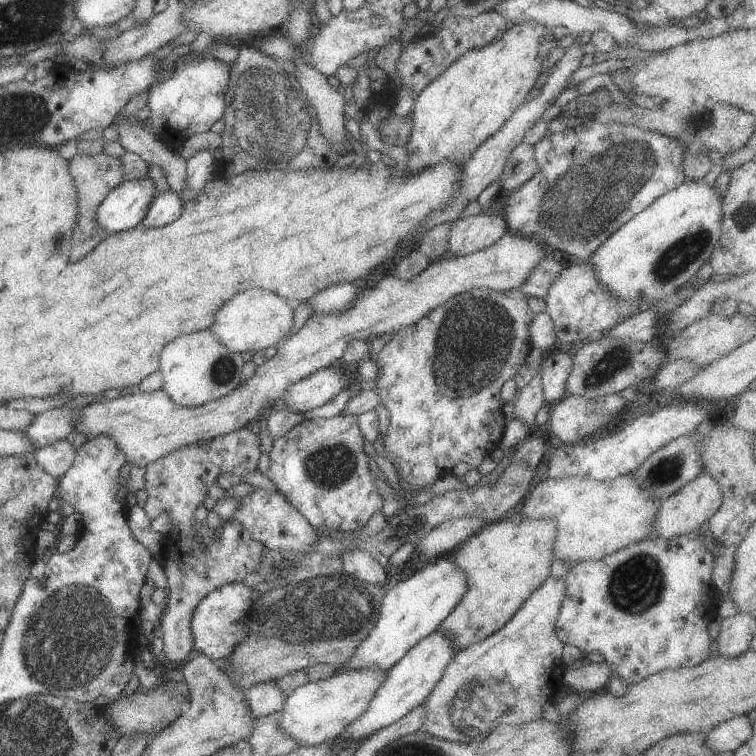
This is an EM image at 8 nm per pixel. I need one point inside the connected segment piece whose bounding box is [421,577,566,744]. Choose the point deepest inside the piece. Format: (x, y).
(507, 678)

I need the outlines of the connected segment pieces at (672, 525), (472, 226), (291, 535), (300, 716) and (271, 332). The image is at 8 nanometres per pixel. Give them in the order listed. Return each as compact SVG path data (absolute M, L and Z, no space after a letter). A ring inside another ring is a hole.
M703 471L692 482L688 482L686 486L680 488L676 494L661 500L658 512L656 512L656 520L654 520L654 532L646 540L654 540L654 538L672 540L678 536L688 535L690 532L700 529L705 522L710 521L720 506L722 506L720 484L708 472Z
M484 214L454 220L447 256L462 257L493 246L509 233L504 214Z
M254 488L253 493L241 499L229 522L240 522L246 532L250 532L250 536L267 549L298 550L307 554L317 546L319 541L316 530L280 492Z
M372 666L362 670L345 670L328 679L298 686L288 694L284 708L280 710L280 728L302 746L333 742L350 722L366 712L382 680L386 680L386 671Z
M262 288L246 290L228 300L216 314L216 322L212 326L212 334L220 340L224 348L230 352L257 352L270 350L277 347L281 340L287 340L292 325L294 324L295 304L284 300L282 296Z

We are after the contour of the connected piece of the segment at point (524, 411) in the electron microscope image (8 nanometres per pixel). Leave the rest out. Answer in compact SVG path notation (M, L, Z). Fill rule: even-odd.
M534 376L514 399L516 400L514 403L515 418L529 427L534 426L537 412L546 404L540 376Z

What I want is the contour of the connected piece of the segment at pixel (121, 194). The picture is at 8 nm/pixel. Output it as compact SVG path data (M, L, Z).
M144 176L123 181L98 206L96 222L107 235L137 228L148 215L158 192L155 180Z

